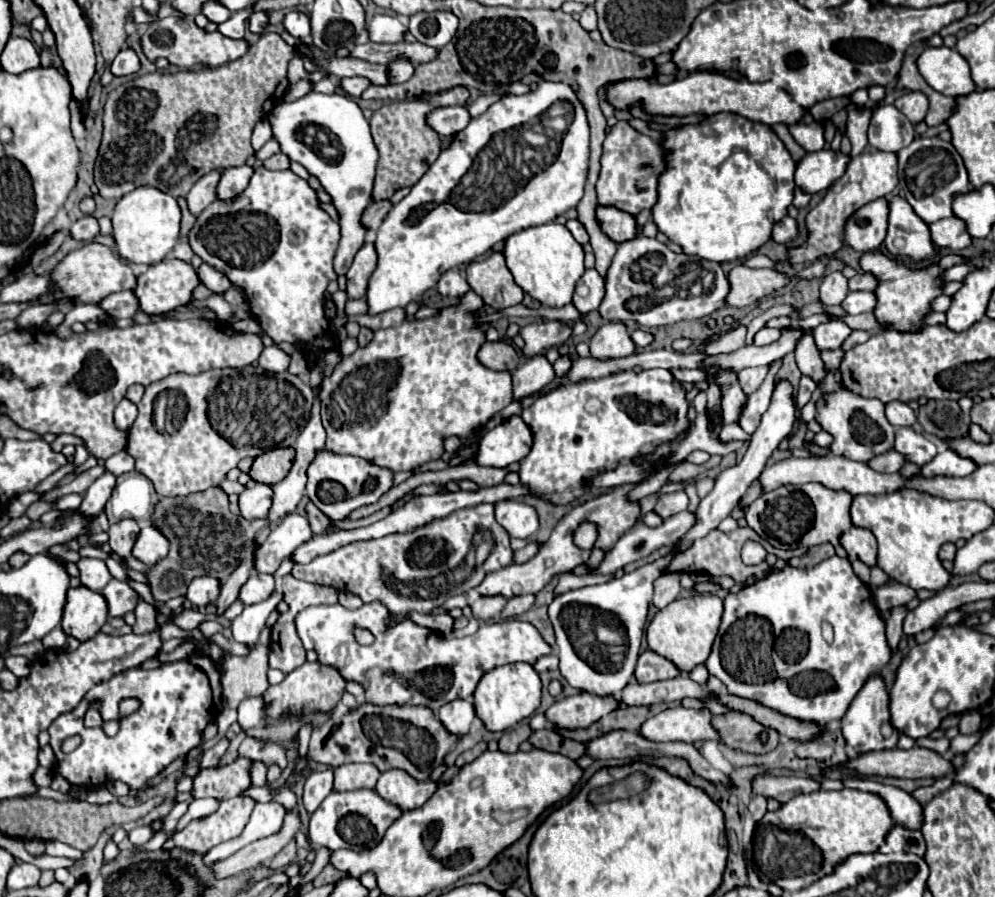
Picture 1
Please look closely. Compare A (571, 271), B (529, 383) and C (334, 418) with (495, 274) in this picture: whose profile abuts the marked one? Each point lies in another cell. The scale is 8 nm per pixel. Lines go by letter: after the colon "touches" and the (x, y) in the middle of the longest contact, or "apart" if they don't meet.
A: touches (511, 273)
B: apart
C: touches (477, 294)

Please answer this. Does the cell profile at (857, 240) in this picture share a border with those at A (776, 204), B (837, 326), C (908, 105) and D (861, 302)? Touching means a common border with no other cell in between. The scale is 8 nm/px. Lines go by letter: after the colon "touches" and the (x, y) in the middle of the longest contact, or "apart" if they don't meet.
A: apart
B: apart
C: apart
D: apart

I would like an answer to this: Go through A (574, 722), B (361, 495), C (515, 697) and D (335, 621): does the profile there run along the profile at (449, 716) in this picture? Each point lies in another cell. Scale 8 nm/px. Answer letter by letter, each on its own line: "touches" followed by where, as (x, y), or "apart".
A: apart
B: apart
C: touches (473, 707)
D: touches (453, 701)

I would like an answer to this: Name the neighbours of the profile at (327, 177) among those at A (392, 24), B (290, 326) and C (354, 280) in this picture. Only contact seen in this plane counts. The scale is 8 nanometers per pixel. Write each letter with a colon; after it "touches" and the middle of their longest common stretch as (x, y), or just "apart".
A: apart
B: touches (336, 250)
C: touches (353, 257)

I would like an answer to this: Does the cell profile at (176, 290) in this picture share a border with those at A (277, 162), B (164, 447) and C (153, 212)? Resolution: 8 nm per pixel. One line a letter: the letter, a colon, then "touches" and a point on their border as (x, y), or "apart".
A: apart
B: apart
C: touches (156, 263)

